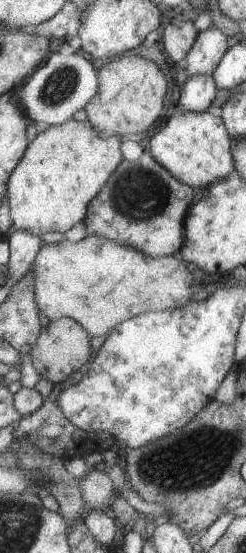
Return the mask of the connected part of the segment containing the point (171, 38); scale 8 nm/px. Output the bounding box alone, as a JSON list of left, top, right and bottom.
[164,16,200,62]

